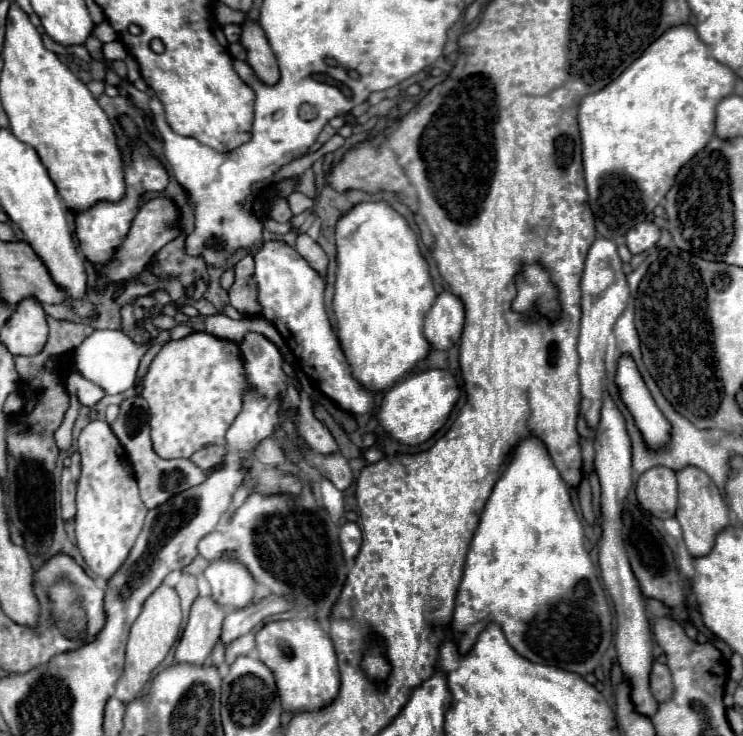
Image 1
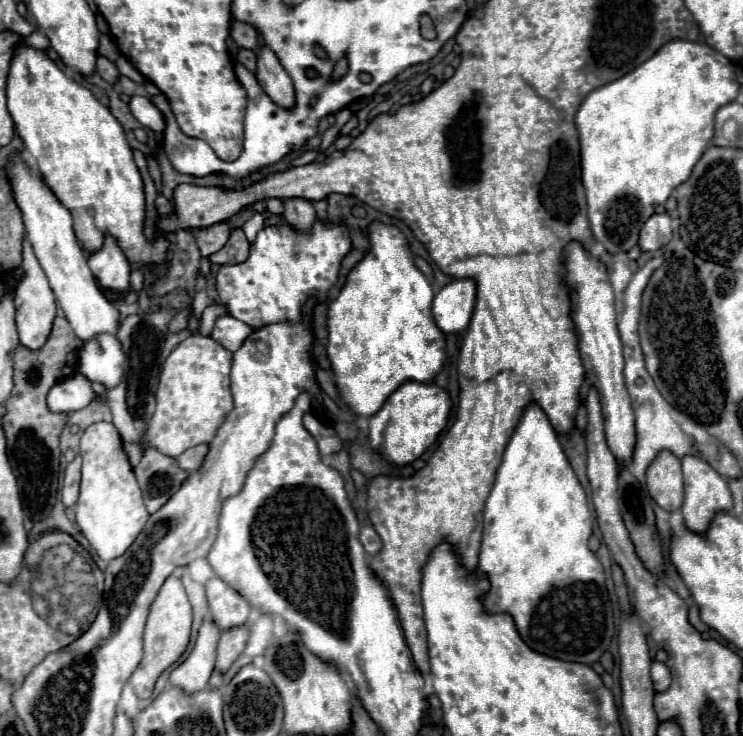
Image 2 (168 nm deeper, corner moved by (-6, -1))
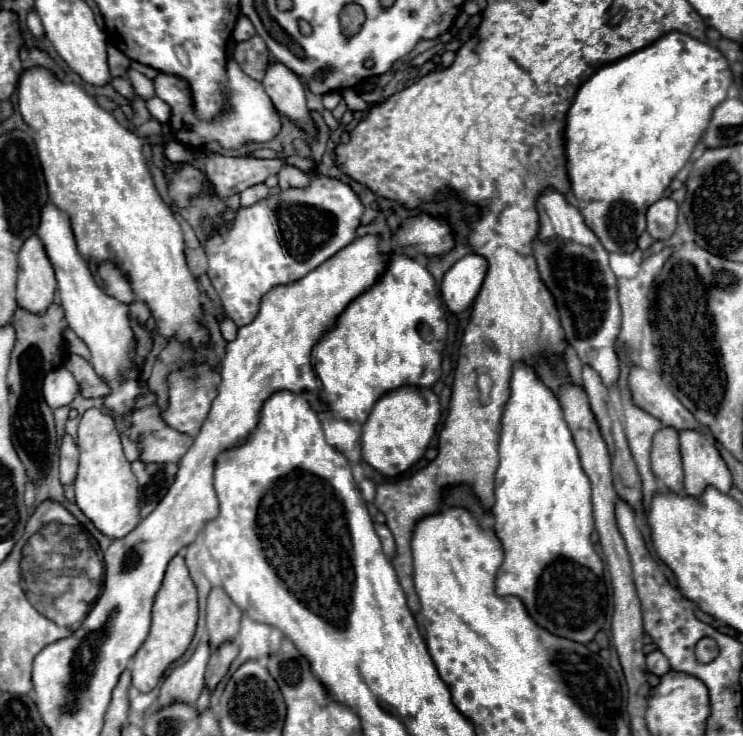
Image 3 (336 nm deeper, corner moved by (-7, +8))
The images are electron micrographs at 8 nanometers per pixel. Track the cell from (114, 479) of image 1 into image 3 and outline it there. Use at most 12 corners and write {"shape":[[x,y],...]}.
{"shape":[[114,418],[78,426],[76,504],[104,536],[138,526],[138,480]]}

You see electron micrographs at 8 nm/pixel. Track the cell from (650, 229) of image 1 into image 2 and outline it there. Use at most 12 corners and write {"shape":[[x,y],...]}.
{"shape":[[655,213],[643,225],[639,247],[657,251],[671,241],[669,213]]}

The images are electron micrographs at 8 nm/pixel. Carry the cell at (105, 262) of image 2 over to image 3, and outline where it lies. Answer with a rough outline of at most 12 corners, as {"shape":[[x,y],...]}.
{"shape":[[100,262],[104,292],[122,302],[134,302],[124,272],[114,262]]}

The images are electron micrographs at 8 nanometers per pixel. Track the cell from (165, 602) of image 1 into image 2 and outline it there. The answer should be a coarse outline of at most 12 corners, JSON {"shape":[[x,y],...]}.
{"shape":[[179,577],[163,583],[129,677],[141,699],[187,649],[191,603]]}

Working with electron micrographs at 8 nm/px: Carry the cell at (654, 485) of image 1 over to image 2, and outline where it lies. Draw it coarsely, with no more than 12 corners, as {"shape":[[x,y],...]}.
{"shape":[[661,451],[647,491],[665,511],[683,503],[681,461]]}

